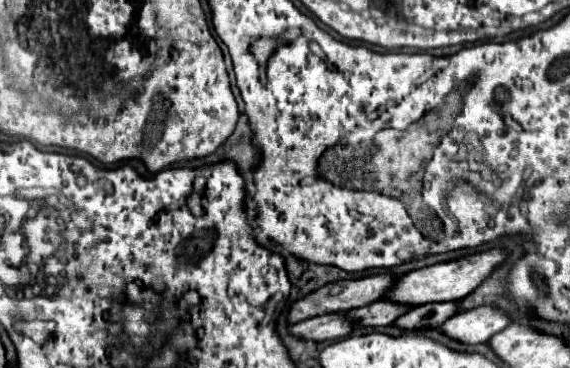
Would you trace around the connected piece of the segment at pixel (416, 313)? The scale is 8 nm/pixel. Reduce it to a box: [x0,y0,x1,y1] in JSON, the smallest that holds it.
[395,301,459,329]

